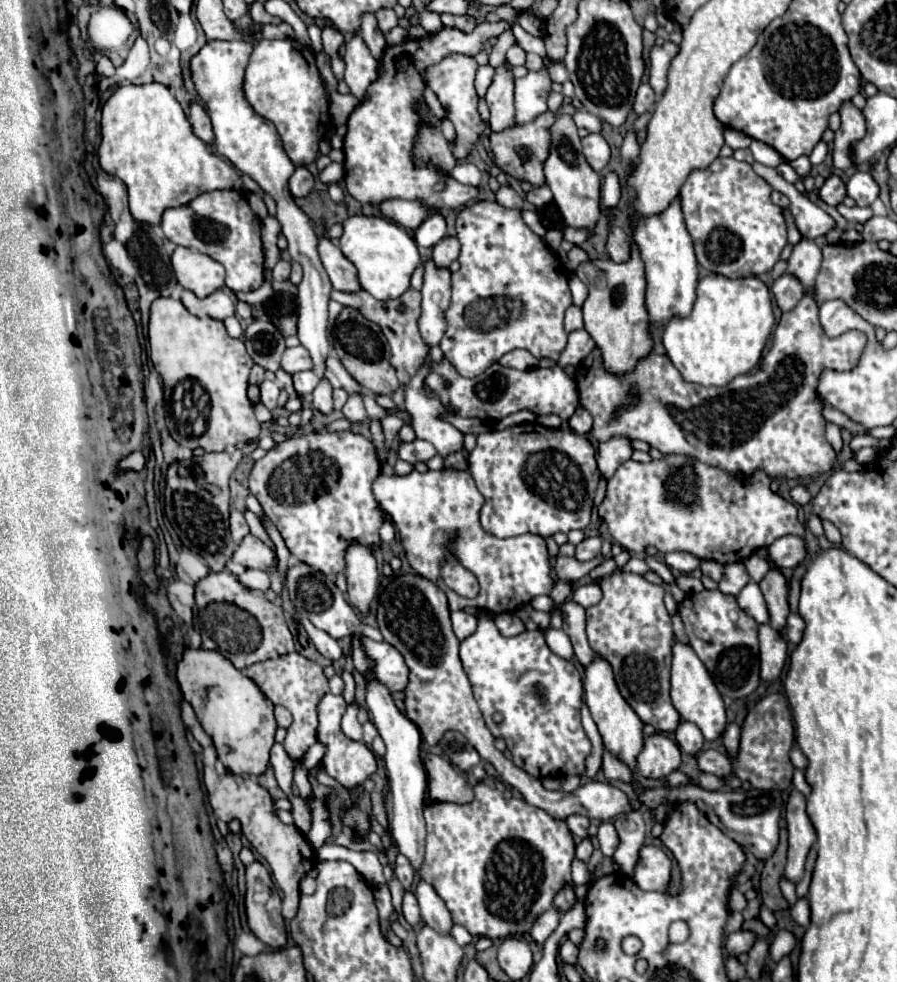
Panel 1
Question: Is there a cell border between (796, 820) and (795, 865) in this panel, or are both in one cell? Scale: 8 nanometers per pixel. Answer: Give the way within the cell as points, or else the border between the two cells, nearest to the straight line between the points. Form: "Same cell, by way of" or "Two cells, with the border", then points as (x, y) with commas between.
Same cell, by way of (793, 826)

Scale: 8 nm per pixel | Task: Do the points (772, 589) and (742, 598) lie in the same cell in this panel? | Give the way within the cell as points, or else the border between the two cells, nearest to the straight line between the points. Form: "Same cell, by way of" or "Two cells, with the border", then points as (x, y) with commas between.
Two cells, with the border (759, 584), (759, 587), (763, 592), (763, 597), (765, 598), (767, 609), (769, 612), (770, 619), (768, 623)

